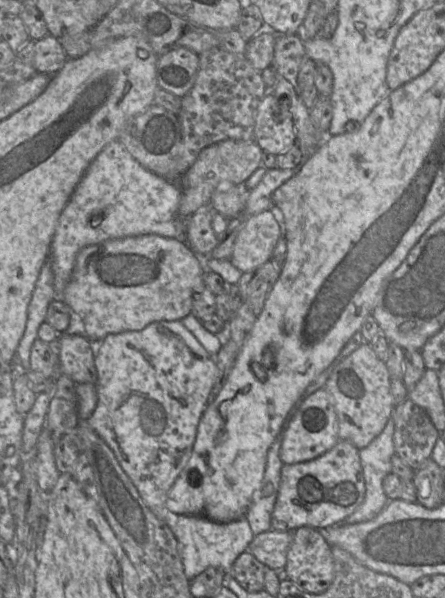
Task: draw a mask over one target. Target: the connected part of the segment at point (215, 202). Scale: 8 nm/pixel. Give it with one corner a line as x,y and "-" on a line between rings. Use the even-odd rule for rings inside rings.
222,182
216,187
210,205
220,215
235,218
244,212
249,191
245,185

